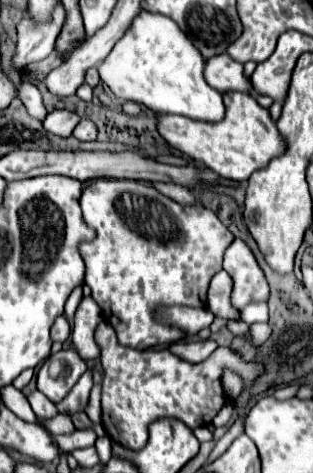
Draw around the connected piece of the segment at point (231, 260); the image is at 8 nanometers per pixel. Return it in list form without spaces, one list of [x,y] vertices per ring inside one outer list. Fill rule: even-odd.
[[[236,239],[226,249],[224,271],[228,271],[230,277],[234,279],[234,289],[232,289],[234,307],[240,309],[256,301],[268,301],[266,277],[244,241]]]

